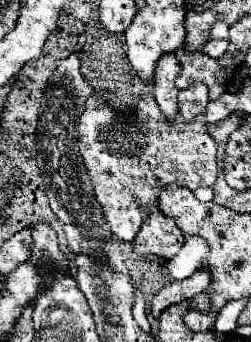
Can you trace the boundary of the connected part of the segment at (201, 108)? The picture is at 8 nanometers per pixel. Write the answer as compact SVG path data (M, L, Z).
M194 83L188 89L182 89L178 93L178 109L184 121L192 121L196 115L204 113L208 101L208 89L202 83Z

